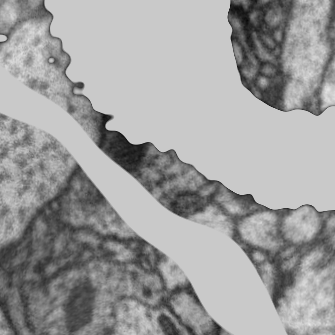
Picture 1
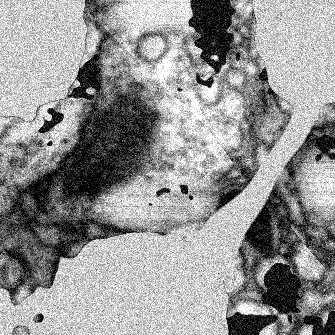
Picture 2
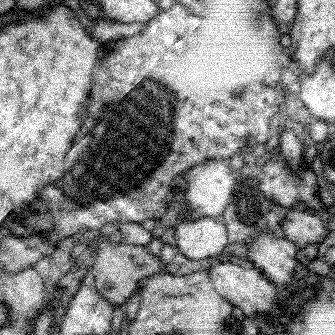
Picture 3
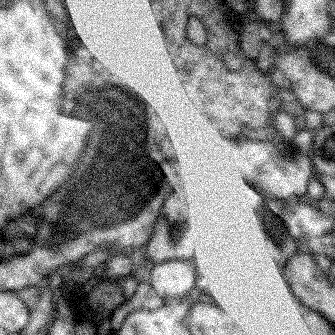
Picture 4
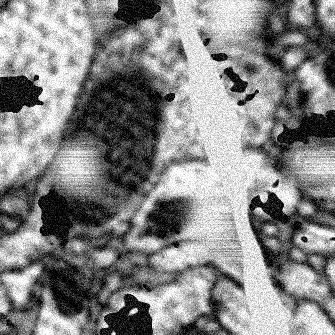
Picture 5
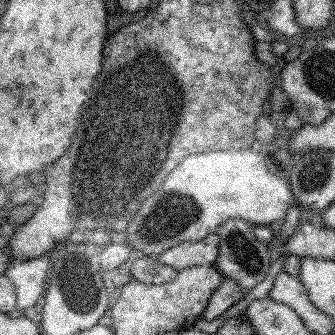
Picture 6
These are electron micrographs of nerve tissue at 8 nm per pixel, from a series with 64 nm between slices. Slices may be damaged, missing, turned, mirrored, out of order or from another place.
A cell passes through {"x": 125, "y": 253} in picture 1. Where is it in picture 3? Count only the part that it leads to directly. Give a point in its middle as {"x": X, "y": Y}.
{"x": 131, "y": 234}

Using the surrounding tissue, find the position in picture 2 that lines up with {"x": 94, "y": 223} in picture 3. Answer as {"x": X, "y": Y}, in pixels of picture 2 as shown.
{"x": 73, "y": 230}

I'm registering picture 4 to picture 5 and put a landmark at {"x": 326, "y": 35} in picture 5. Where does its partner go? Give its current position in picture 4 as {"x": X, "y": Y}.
{"x": 299, "y": 28}

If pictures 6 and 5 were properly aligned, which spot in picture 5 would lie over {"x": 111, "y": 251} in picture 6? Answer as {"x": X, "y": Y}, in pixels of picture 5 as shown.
{"x": 98, "y": 256}

